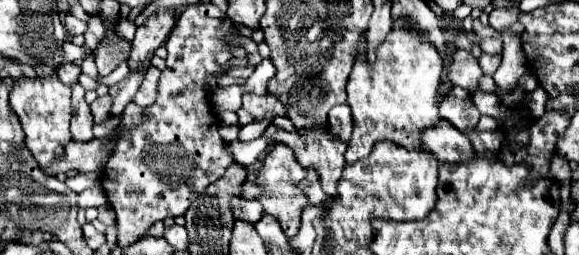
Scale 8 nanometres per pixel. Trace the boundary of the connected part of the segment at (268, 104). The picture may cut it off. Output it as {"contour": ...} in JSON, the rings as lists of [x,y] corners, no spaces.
{"contour":[[[244,94],[242,96],[242,108],[254,116],[254,122],[262,122],[268,112],[274,112],[276,116],[286,114],[286,108],[282,108],[282,104],[278,104],[278,100],[274,100],[272,96],[260,98],[254,94]]]}

